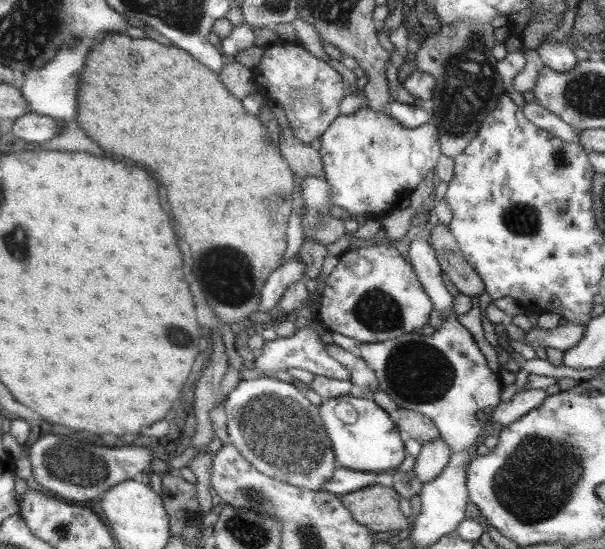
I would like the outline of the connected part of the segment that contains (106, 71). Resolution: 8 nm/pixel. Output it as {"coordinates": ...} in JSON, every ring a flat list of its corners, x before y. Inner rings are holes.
{"coordinates":[[127,33,104,34,101,40,93,44,89,54,86,55,85,72,81,76,81,90,79,90,79,114,77,114,79,126,87,132,87,136,95,142,99,142,105,150,113,154,127,156,135,162,147,164,157,176,161,186,169,192,167,200,173,206,171,212,177,218,177,222,185,228,185,240,191,246,193,256,193,272,199,274,197,280,205,288,207,304,217,314,217,320,223,324,233,324,242,318,249,317,252,312,258,310,261,302,262,288,265,286,271,273,280,265,281,259,287,252,288,240,286,239,289,218,293,213,294,199,297,198,296,179,289,163,281,156,278,146,273,146,268,136,268,130,263,126,258,117,249,114,242,108,242,100,237,100,229,90,221,83,219,75,215,74,193,58,186,50,175,46,165,46,156,40,146,38,132,38]]}

